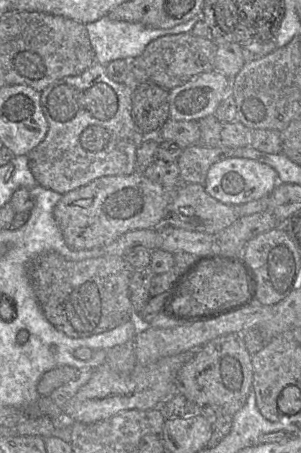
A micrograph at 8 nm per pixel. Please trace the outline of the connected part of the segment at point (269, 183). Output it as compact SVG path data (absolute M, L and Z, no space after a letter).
M229 157L214 163L209 168L203 186L210 196L221 203L239 206L268 197L278 183L277 172L267 164L248 158Z

